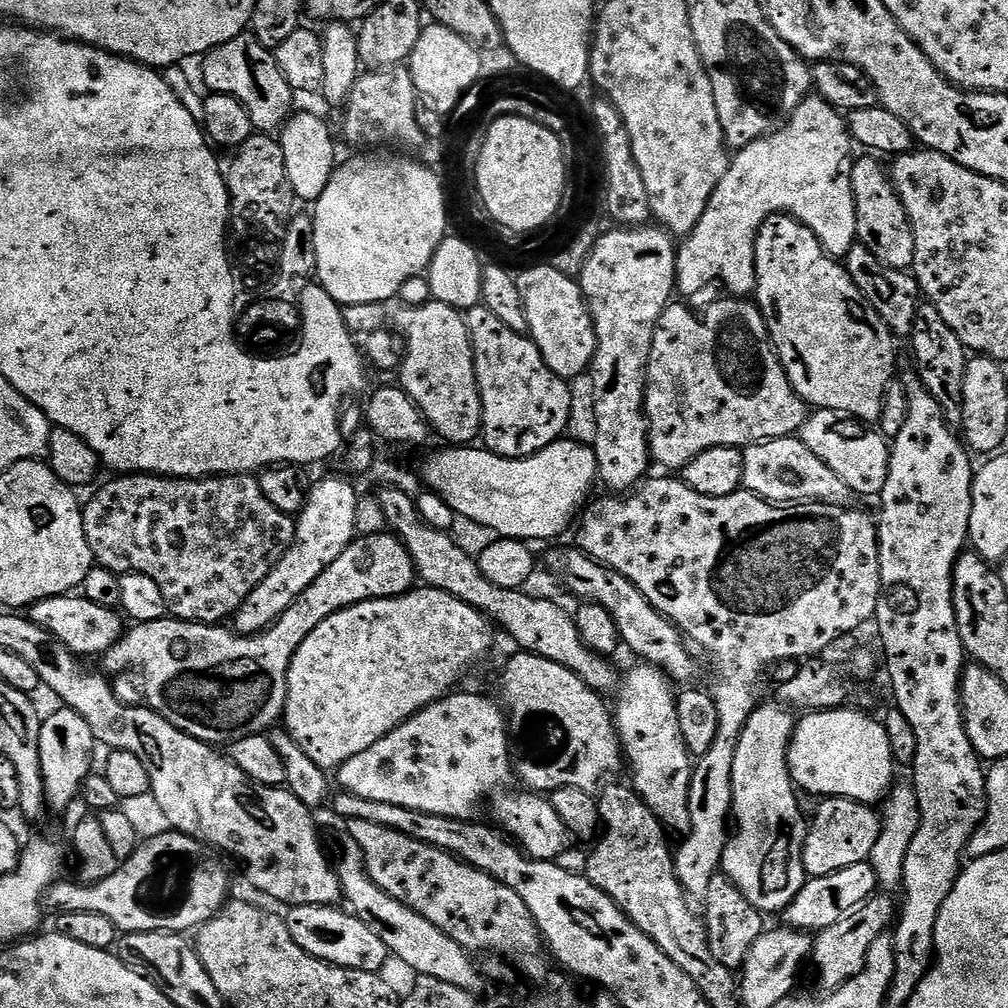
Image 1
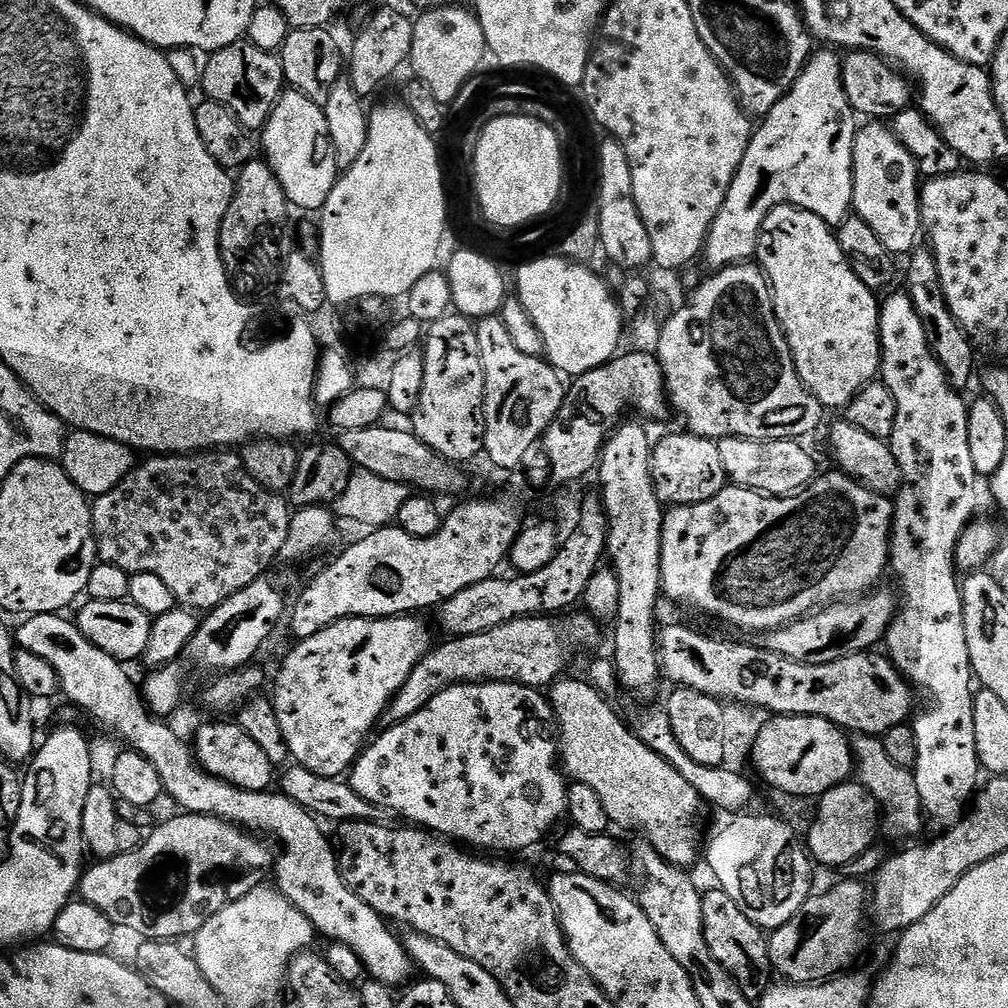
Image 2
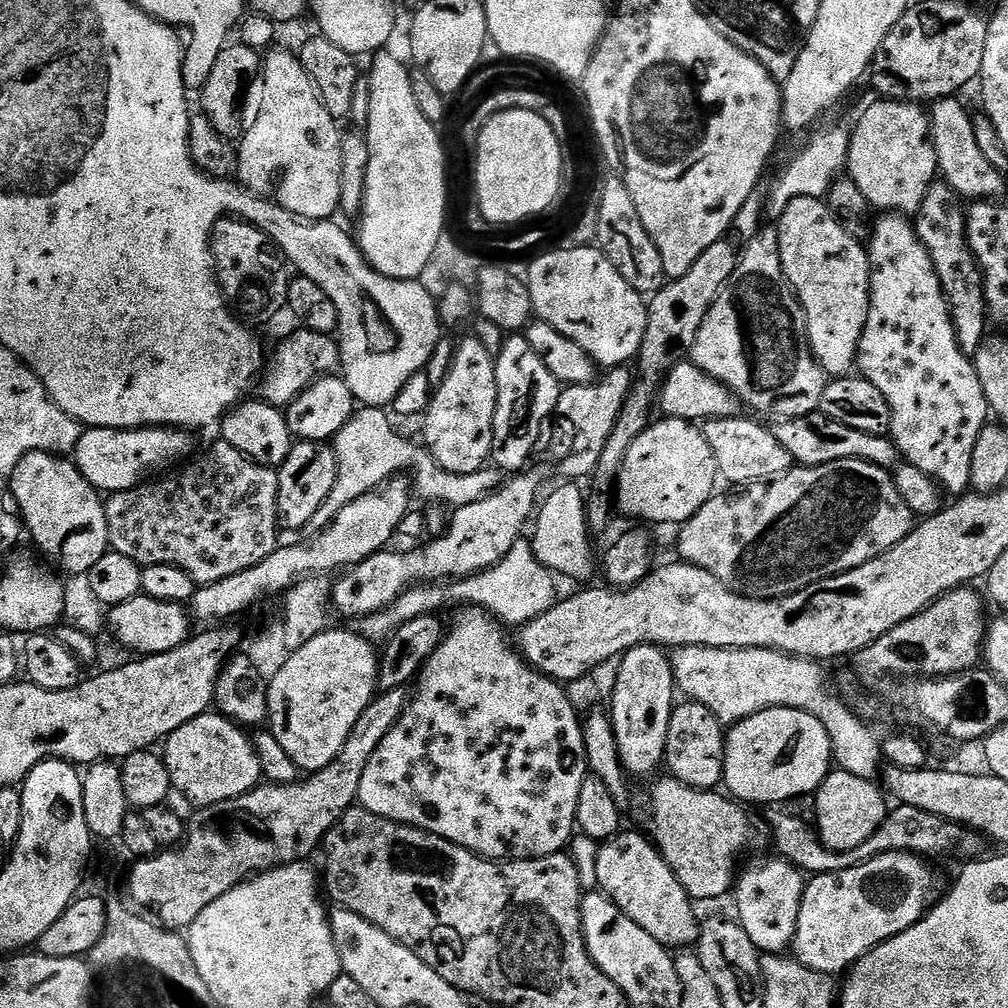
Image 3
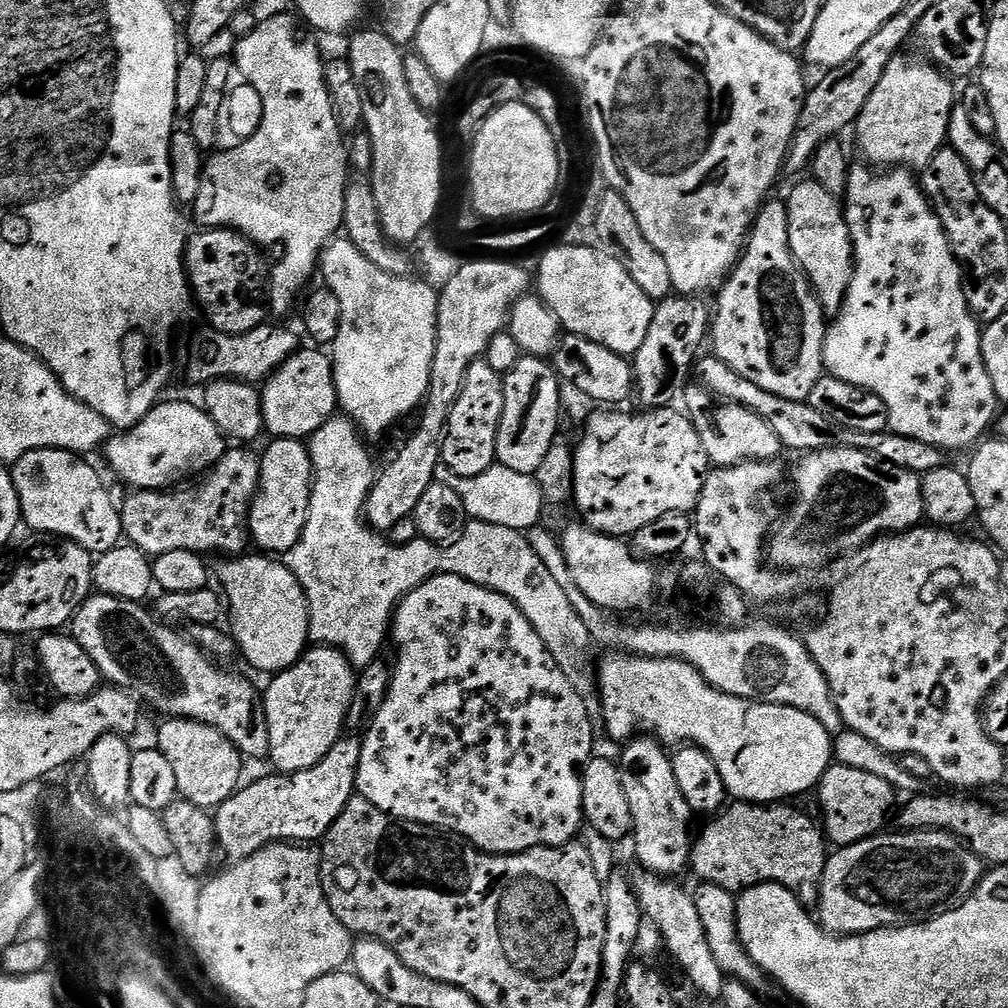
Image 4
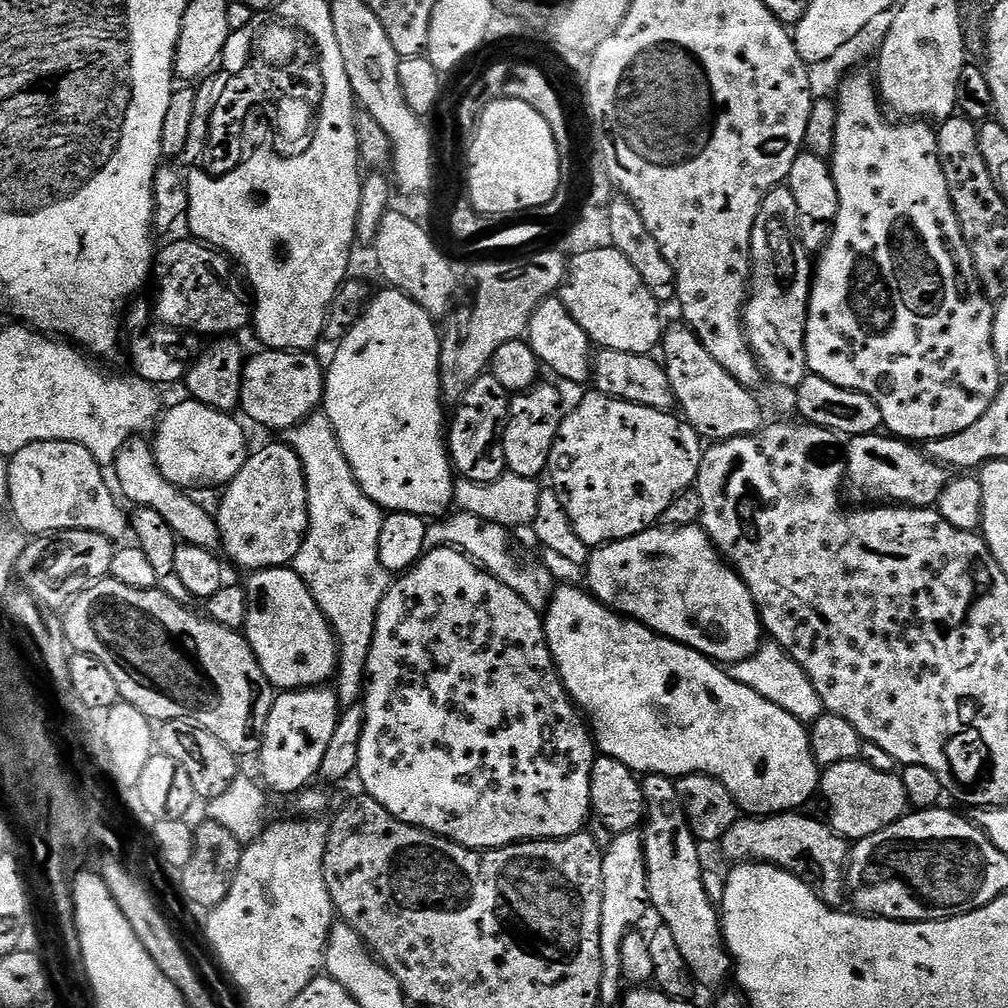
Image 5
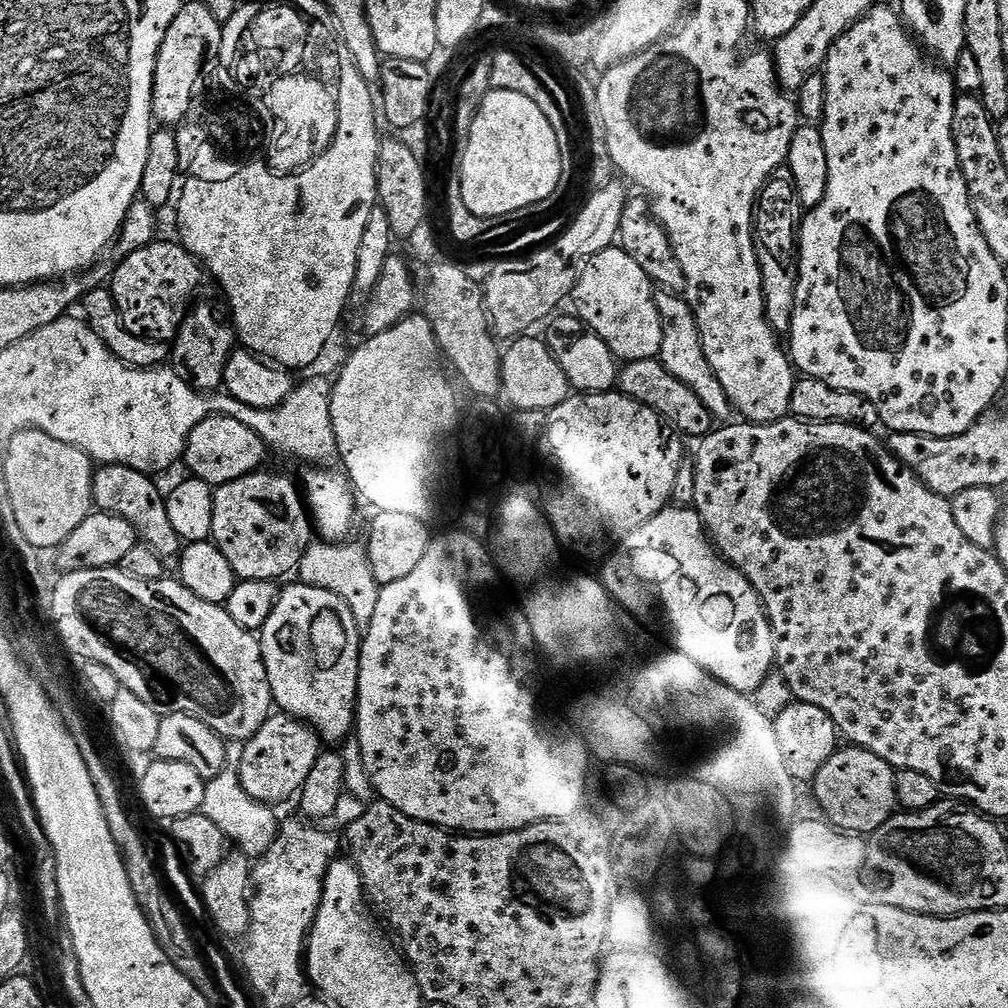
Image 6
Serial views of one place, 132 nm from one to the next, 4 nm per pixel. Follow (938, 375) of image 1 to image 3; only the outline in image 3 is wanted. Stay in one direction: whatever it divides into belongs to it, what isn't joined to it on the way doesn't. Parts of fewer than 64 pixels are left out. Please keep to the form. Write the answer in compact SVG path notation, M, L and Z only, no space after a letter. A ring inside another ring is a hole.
M934 182L922 198L922 206L914 214L914 227L922 246L930 254L932 265L940 279L960 351L972 358L986 339L990 317L984 297L984 273L968 245L965 201L949 184Z

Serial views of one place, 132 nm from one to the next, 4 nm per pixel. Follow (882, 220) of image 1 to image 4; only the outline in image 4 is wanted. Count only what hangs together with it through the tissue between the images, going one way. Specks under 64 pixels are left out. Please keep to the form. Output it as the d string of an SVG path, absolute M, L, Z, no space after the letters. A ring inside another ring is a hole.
M896 56L855 122L856 140L873 165L923 170L936 151L945 147L952 110L958 104L958 88L956 92L955 83L935 64L919 59Z

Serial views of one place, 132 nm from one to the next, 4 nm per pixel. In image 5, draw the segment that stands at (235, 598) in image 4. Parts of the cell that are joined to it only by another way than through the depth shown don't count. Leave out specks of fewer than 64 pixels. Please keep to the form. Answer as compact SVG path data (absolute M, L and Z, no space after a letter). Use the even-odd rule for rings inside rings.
M143 435L131 436L126 442L122 442L122 446L116 455L114 471L116 471L116 484L119 495L132 503L132 506L139 508L153 508L158 514L162 514L162 518L166 518L166 522L174 530L174 534L185 544L193 544L194 546L202 546L203 548L211 548L213 550L221 547L220 543L220 527L216 524L216 517L211 511L207 512L198 501L195 495L189 494L185 489L179 488L171 484L166 478L162 478L162 470L158 470L156 465L156 454L151 443L144 441ZM295 567L262 568L251 573L246 583L248 613L244 619L243 635L254 650L268 681L276 690L318 688L327 685L336 675L336 663L340 660L340 648L330 623L322 614L318 602L310 594L306 582L296 573Z

